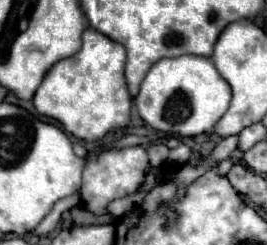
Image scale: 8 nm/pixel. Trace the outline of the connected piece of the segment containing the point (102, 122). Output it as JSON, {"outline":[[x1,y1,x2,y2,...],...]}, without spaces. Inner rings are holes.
{"outline":[[87,28,81,50,57,62,45,74,33,98,37,114,57,120,65,132,85,142,99,142,111,130,127,128,131,122,131,96,127,92,123,68,125,48,101,32]]}

